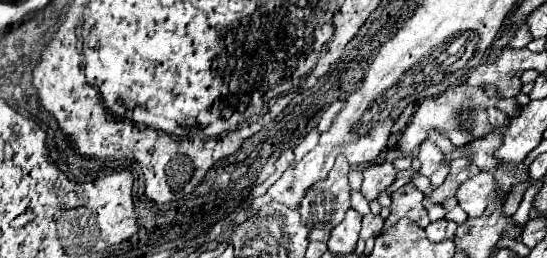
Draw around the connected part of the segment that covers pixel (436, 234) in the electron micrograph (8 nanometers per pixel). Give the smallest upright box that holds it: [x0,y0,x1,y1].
[425,219,457,241]

